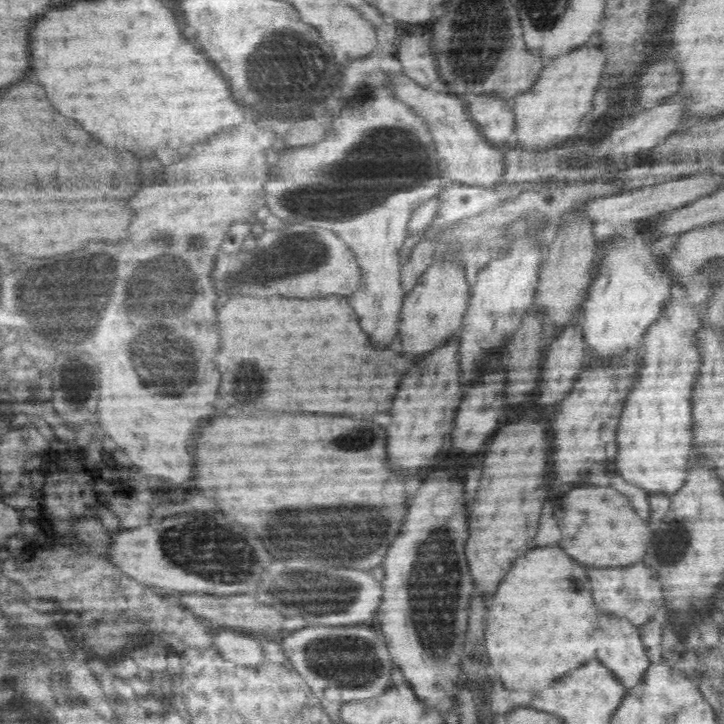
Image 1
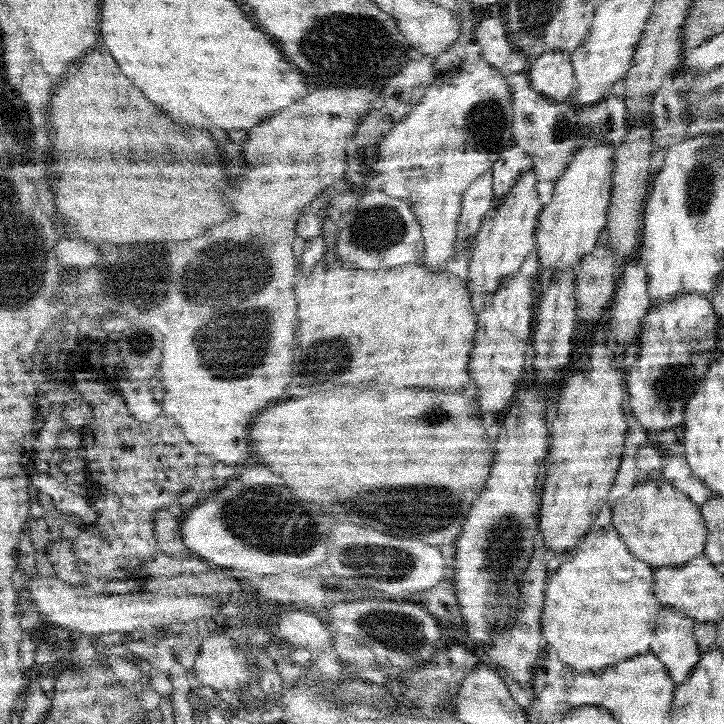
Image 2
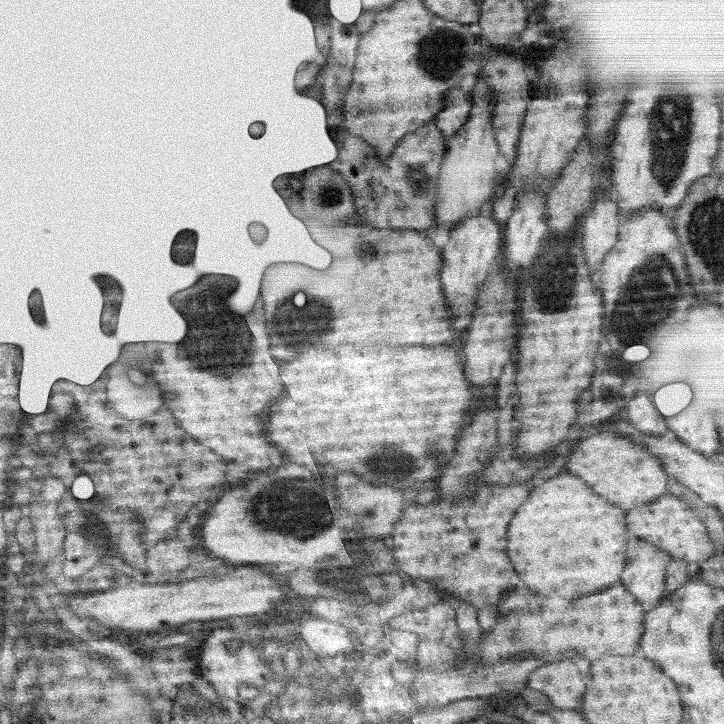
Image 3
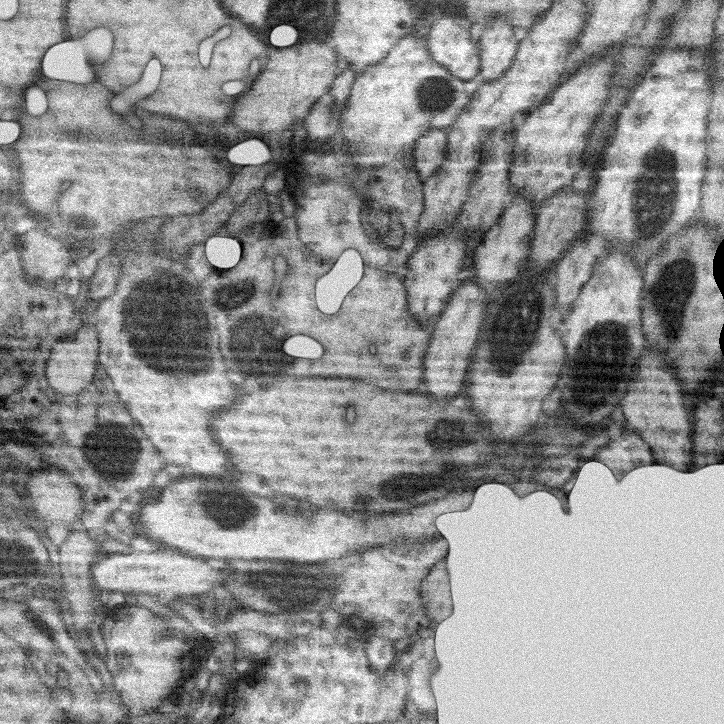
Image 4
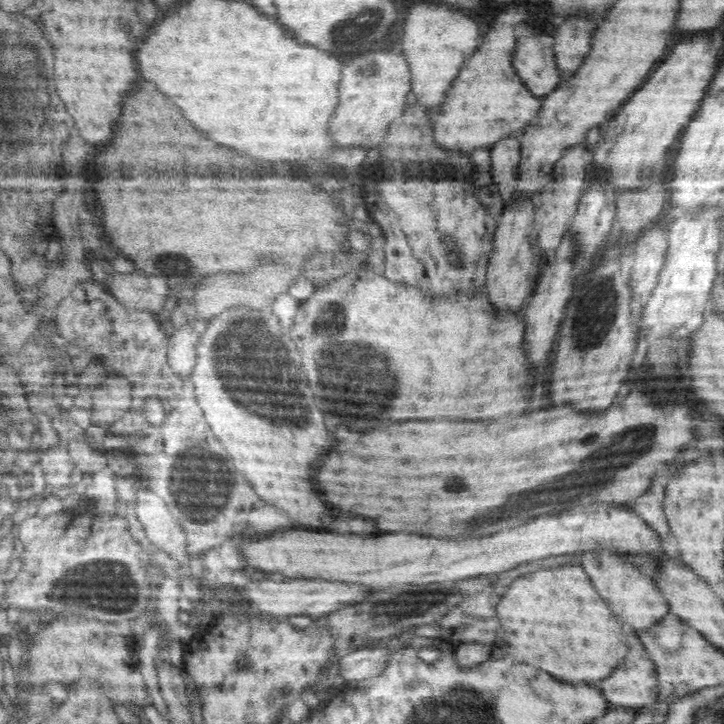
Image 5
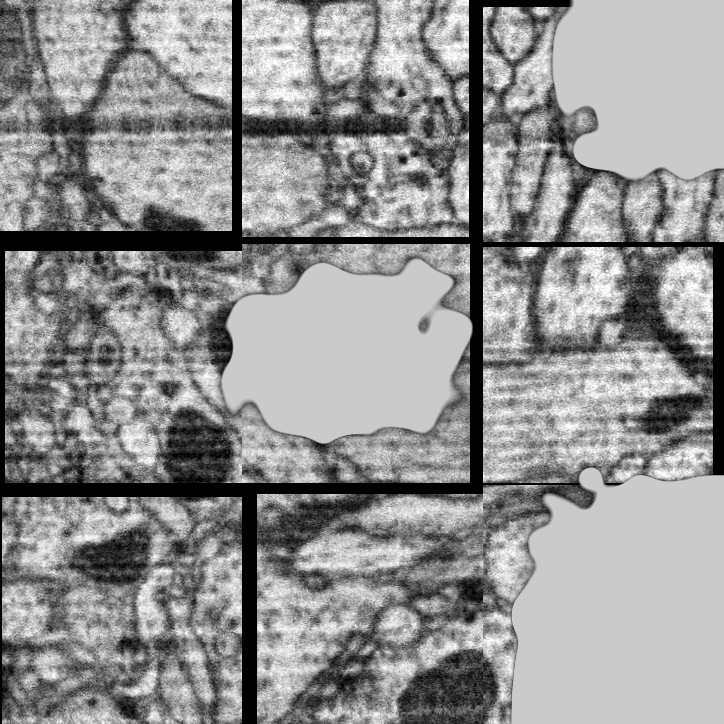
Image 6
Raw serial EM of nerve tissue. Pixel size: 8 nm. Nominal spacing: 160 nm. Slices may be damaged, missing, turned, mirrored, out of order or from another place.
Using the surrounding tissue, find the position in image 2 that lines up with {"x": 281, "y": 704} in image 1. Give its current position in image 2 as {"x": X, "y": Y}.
{"x": 329, "y": 678}

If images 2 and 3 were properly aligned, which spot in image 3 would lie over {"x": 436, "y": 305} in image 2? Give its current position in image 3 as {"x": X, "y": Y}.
{"x": 389, "y": 278}

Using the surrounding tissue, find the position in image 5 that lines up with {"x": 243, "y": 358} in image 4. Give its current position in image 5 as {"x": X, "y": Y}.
{"x": 321, "y": 400}

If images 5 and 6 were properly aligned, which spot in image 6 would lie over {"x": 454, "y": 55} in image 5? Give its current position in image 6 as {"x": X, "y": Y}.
{"x": 409, "y": 19}

